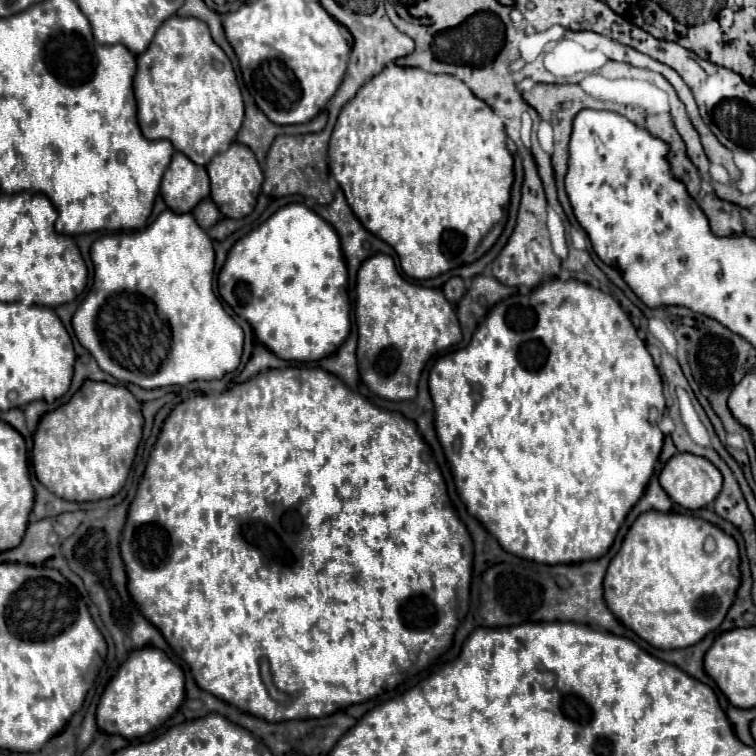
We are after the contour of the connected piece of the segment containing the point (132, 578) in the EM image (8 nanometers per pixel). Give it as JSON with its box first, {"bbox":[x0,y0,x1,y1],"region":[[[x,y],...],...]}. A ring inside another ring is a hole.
{"bbox":[121,367,473,721],"region":[[[285,367],[285,369],[269,369],[263,371],[255,377],[251,377],[245,383],[239,383],[219,395],[197,395],[191,397],[187,401],[181,401],[165,419],[163,429],[157,437],[157,443],[149,455],[143,479],[137,487],[137,495],[129,507],[127,513],[127,521],[121,533],[121,557],[125,561],[125,571],[129,573],[129,593],[133,597],[133,601],[137,601],[137,609],[141,609],[141,615],[145,615],[153,625],[157,625],[157,629],[163,633],[165,641],[177,649],[185,653],[185,663],[189,665],[193,679],[197,681],[197,685],[209,693],[215,693],[215,697],[235,705],[237,709],[243,709],[245,713],[251,713],[255,717],[261,719],[269,719],[269,721],[289,721],[289,719],[305,719],[305,717],[323,717],[329,715],[333,711],[345,709],[353,703],[363,703],[367,699],[373,699],[381,693],[393,691],[397,685],[405,683],[411,675],[417,675],[419,671],[423,671],[431,659],[443,655],[453,641],[453,633],[457,629],[457,625],[463,621],[467,609],[469,609],[469,583],[471,583],[471,563],[473,563],[473,541],[469,531],[465,529],[465,525],[457,519],[457,515],[453,513],[451,503],[447,503],[447,487],[445,481],[441,477],[441,471],[431,455],[431,449],[427,447],[427,443],[423,441],[423,437],[417,433],[417,427],[413,421],[405,419],[401,413],[391,413],[391,411],[381,411],[377,409],[373,403],[369,403],[365,397],[361,397],[359,393],[353,393],[339,377],[333,377],[333,373],[321,369],[321,367]],[[263,675],[269,679],[271,683],[267,683],[263,679]],[[269,685],[273,685],[279,693],[281,699],[273,699],[269,695]],[[285,695],[291,697],[291,701],[285,701]]]}

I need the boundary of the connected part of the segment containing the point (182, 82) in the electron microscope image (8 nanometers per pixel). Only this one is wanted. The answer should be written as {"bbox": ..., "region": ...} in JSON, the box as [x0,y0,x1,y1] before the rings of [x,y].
{"bbox":[133,17,243,165],"region":[[[169,17],[155,33],[147,51],[137,55],[137,73],[133,79],[137,99],[137,123],[147,139],[167,139],[193,163],[207,165],[213,155],[225,151],[243,123],[243,99],[231,61],[211,39],[209,27],[197,17]]]}

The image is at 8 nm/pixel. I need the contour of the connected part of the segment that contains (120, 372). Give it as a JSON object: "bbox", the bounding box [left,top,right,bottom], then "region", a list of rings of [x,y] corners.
{"bbox":[73,209,243,389],"region":[[[165,209],[149,227],[139,231],[123,231],[115,235],[107,235],[91,245],[91,261],[95,267],[95,279],[93,287],[87,293],[87,297],[81,301],[79,309],[73,315],[73,331],[79,339],[79,343],[97,359],[99,367],[113,375],[119,381],[135,383],[143,389],[155,389],[155,387],[167,387],[167,385],[185,385],[191,381],[207,381],[207,379],[221,379],[225,373],[237,369],[243,353],[243,329],[225,313],[221,301],[213,293],[213,269],[215,269],[215,251],[213,241],[209,235],[193,221],[191,213],[171,213]]]}

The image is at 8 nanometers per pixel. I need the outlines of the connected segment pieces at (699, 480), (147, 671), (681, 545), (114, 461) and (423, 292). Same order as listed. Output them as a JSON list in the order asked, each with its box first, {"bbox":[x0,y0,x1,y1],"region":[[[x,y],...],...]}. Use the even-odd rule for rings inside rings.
[{"bbox":[659,453,723,509],"region":[[[677,453],[661,469],[659,483],[661,483],[661,487],[665,489],[665,493],[669,495],[669,499],[673,503],[677,503],[685,509],[701,509],[717,497],[717,493],[721,491],[723,477],[711,461],[707,461],[703,457],[697,457],[697,455],[691,455],[691,453]]]},{"bbox":[97,647,185,739],"region":[[[145,647],[145,649],[135,649],[127,661],[119,667],[117,677],[109,683],[109,687],[105,689],[99,707],[97,707],[97,727],[105,733],[111,735],[123,735],[127,739],[133,737],[141,737],[147,735],[149,731],[157,729],[165,719],[169,719],[177,707],[181,705],[185,695],[185,679],[183,679],[183,671],[179,665],[175,665],[161,649],[157,647]]]},{"bbox":[603,511,739,649],"region":[[[647,511],[635,519],[629,527],[619,553],[611,559],[605,579],[603,597],[613,615],[629,629],[633,629],[643,641],[657,649],[683,649],[699,643],[709,631],[717,629],[733,603],[739,587],[739,553],[733,537],[725,535],[711,523],[679,513]],[[705,537],[715,539],[715,551],[705,553]]]},{"bbox":[31,379,141,501],"region":[[[87,379],[65,405],[39,419],[31,449],[33,471],[51,493],[67,501],[113,497],[127,481],[141,429],[141,403],[127,387]]]},{"bbox":[355,253,461,401],"region":[[[377,253],[377,257],[369,257],[365,265],[357,271],[357,285],[355,285],[355,321],[357,321],[357,365],[363,383],[379,397],[389,401],[403,401],[413,399],[417,395],[417,381],[425,363],[437,353],[461,341],[461,327],[455,315],[453,305],[445,299],[439,289],[421,287],[409,283],[399,275],[393,267],[393,259],[389,255]]]}]

